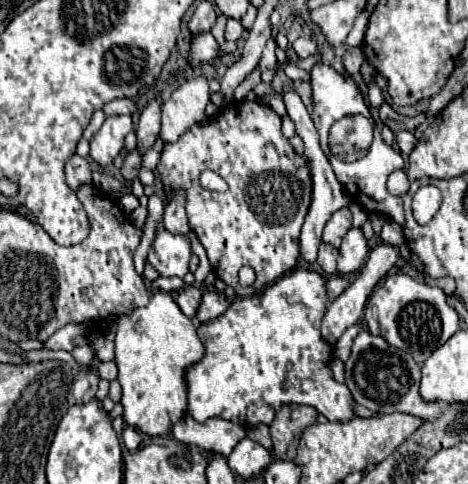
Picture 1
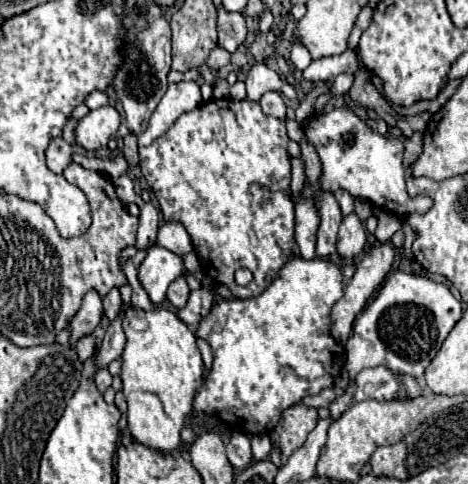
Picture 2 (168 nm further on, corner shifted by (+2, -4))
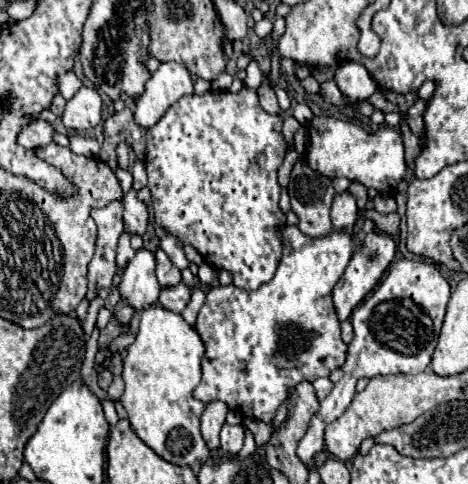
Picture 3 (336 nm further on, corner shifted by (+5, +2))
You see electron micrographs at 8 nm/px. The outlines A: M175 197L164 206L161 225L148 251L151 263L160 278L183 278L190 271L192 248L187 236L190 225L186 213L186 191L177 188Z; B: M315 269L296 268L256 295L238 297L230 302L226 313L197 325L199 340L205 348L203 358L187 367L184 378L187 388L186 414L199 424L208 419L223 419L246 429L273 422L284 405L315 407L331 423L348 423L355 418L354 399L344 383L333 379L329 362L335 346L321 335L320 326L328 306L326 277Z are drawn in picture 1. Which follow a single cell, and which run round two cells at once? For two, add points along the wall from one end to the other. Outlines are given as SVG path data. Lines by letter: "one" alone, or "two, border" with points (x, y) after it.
A: two, border (161, 225), (171, 232), (186, 235)
B: one

